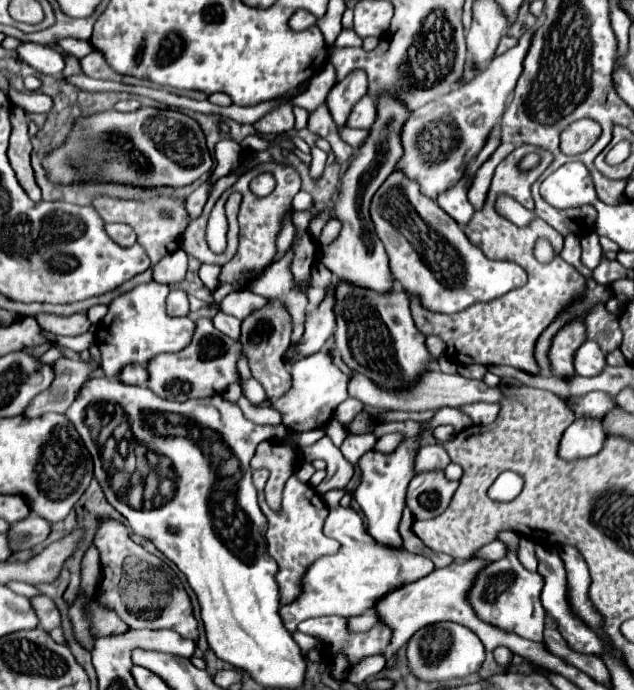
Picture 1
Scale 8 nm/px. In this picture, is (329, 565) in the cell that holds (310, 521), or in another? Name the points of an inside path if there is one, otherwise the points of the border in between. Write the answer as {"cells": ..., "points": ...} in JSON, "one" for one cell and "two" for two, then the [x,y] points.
{"cells":"two","points":[[304,577],[316,560],[324,556],[336,554],[340,549],[341,544],[334,541],[333,538],[327,538],[323,532],[329,509]]}

